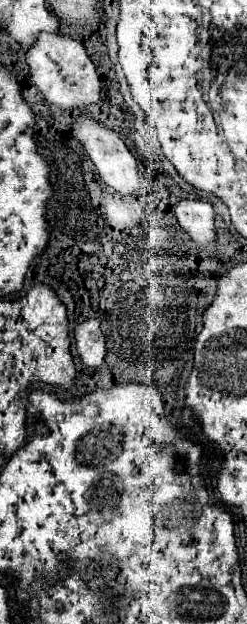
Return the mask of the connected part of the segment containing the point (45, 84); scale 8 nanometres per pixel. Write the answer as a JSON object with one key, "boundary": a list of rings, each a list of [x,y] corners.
{"boundary":[[[40,33],[36,45],[26,49],[30,81],[40,89],[46,101],[62,109],[86,109],[100,99],[100,79],[82,43],[62,33]]]}

